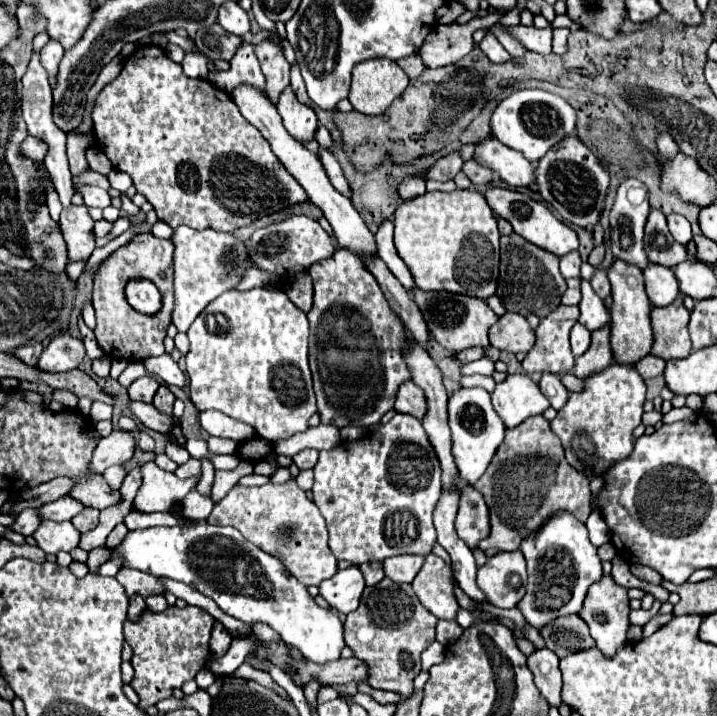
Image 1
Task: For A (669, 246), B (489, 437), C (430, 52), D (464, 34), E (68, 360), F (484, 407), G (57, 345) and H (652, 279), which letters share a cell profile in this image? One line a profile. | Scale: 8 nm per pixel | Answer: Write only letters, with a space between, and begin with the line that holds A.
A
B F
C D
E G
H

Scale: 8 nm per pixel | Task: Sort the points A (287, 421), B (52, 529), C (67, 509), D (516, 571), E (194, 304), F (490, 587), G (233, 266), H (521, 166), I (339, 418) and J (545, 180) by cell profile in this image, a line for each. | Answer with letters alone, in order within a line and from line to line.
A
B
C
D F
E G
H
I
J

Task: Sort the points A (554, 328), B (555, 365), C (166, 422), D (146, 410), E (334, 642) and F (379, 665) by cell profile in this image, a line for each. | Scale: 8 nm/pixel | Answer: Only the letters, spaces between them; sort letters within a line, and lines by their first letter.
A B
C D
E
F

